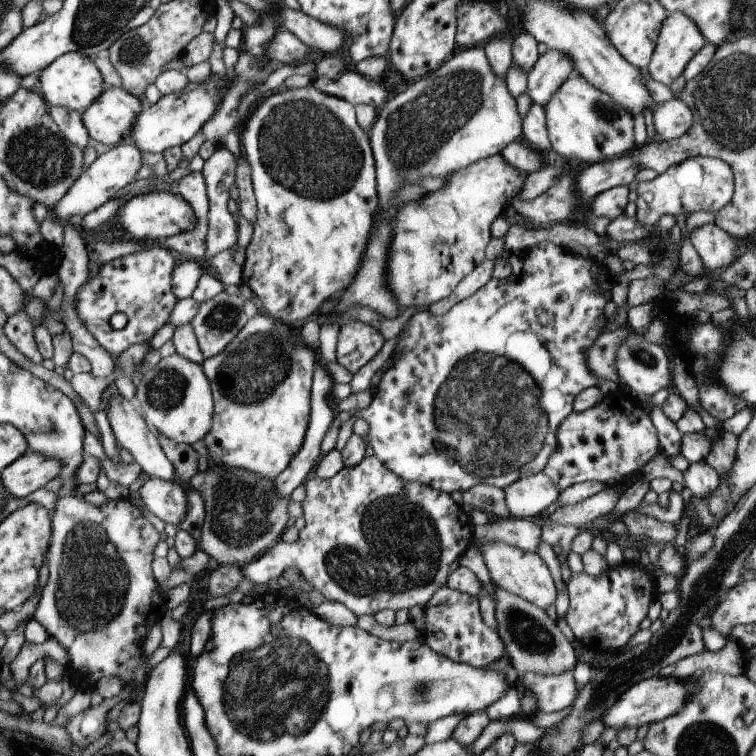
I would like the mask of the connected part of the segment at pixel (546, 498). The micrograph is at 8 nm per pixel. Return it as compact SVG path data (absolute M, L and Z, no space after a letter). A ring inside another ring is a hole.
M544 473L522 477L503 491L510 516L519 519L532 519L544 513L560 494L558 486Z

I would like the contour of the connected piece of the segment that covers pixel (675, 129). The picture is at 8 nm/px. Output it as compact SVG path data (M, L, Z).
M670 99L654 108L653 123L657 138L666 141L677 139L688 132L692 122L694 116L682 100Z

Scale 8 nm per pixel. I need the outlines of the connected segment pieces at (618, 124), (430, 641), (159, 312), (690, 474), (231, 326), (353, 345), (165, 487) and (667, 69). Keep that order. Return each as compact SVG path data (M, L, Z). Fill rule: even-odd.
M572 74L566 79L558 92L548 100L544 112L551 148L566 161L580 160L593 165L624 156L636 145L633 115L582 76Z
M446 585L434 592L426 606L426 626L422 640L436 654L476 668L492 664L506 654L500 635L484 624L477 596L470 596Z
M155 247L144 249L134 254L119 257L104 264L96 276L92 276L78 289L75 298L75 307L79 318L94 338L116 360L122 352L126 352L133 344L149 343L151 338L168 323L175 304L179 301L175 292L172 292L172 272L176 261L168 249ZM122 312L127 317L127 323L122 329L114 329L111 325L111 317Z
M705 460L690 464L683 476L693 497L708 498L720 486L720 475Z
M225 290L214 298L199 303L198 312L191 320L204 359L220 354L241 328L248 322L244 313L245 298Z
M358 320L343 323L339 332L335 362L354 374L382 350L385 342L380 331L368 324Z
M153 478L144 482L139 489L140 498L144 506L154 516L177 528L186 516L188 502L186 502L185 487L177 482Z
M669 12L662 23L647 71L656 82L670 86L706 43L690 17L684 12Z

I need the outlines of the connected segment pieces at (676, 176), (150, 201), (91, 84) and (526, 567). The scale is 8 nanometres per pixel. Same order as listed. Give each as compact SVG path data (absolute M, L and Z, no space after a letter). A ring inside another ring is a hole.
M694 156L686 158L678 164L671 165L666 172L659 174L655 179L632 185L636 188L635 219L644 228L652 228L658 224L662 216L691 215L698 210L718 212L732 200L734 194L734 175L727 162L716 157Z
M168 190L150 191L134 196L124 206L120 206L115 214L116 226L122 226L138 240L170 238L196 228L196 212L192 210L192 206L178 192Z
M82 52L63 54L49 64L48 68L39 72L37 76L38 83L35 90L41 94L48 106L64 106L64 108L78 111L81 115L106 90L100 70L96 68L93 60Z
M502 542L484 544L480 551L488 568L491 582L496 588L502 588L516 596L521 596L543 610L555 604L558 592L556 583L547 564L538 553L528 552Z

